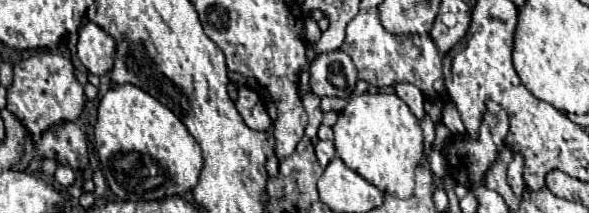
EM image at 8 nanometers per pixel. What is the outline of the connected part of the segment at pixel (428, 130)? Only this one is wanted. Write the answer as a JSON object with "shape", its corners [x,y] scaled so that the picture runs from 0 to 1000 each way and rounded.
{"shape":[[[728,540],[715,568],[715,596],[718,596],[718,634],[722,634],[722,690],[728,709],[732,681],[735,681],[735,653],[739,653],[739,587],[735,587],[735,568],[732,568]]]}

